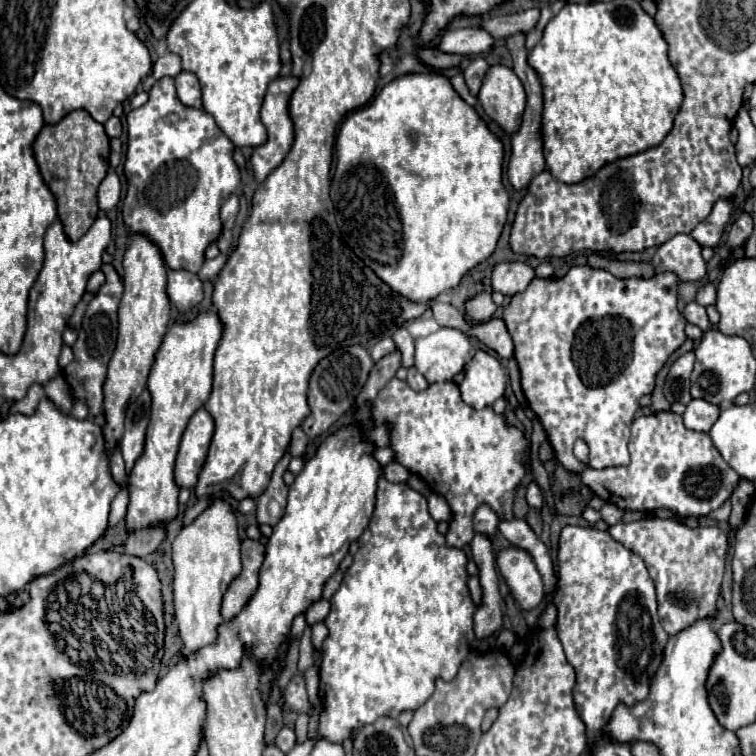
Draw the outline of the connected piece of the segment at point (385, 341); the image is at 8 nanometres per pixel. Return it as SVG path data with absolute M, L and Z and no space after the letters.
M383 337L373 349L371 349L371 357L375 361L379 361L381 357L385 357L387 353L393 353L395 351L395 341L391 337Z

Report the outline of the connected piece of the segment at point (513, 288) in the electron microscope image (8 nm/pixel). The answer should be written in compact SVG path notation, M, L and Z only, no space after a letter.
M505 261L497 263L493 269L493 291L501 291L503 295L521 293L535 277L535 269L523 261Z

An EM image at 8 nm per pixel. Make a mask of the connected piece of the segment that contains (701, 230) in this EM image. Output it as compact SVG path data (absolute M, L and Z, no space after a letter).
M721 199L715 203L713 211L705 221L701 221L689 235L701 245L701 247L715 247L721 241L723 227L729 221L731 215L731 203L733 199Z

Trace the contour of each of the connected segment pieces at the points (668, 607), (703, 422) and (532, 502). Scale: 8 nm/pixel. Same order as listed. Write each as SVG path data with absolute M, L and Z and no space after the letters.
M645 517L633 523L617 523L609 529L611 537L627 549L639 553L649 569L657 589L659 619L669 635L681 633L699 617L719 613L717 601L725 571L725 557L729 549L727 533L719 527L687 527L679 519Z
M691 399L691 403L687 403L687 409L683 413L687 429L705 431L705 433L713 427L717 417L719 417L719 407L703 399Z
M531 483L527 487L527 503L533 509L541 509L543 507L543 495L541 495L541 489L535 483Z

